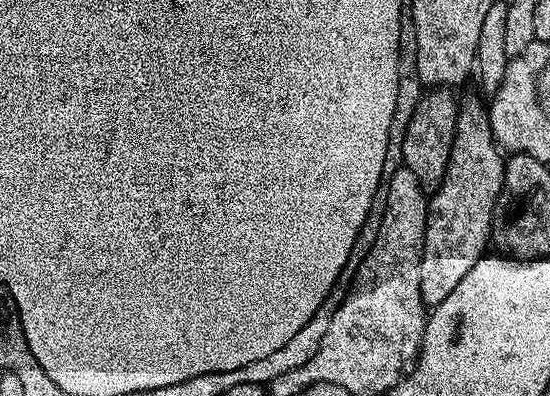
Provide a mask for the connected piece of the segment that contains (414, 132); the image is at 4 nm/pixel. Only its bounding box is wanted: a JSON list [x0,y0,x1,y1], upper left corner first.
[403,90,459,194]

